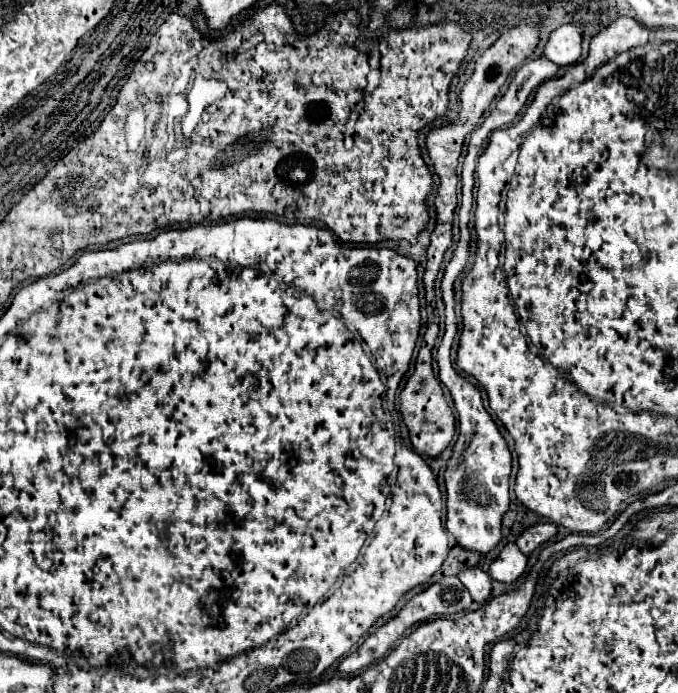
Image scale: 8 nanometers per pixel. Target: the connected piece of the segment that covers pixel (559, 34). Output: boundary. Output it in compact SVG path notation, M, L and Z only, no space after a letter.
M562 25L550 33L548 43L544 47L544 57L558 67L572 65L580 59L580 43L582 29L576 25Z

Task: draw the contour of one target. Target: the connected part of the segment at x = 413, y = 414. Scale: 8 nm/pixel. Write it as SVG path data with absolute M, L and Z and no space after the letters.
M426 329L422 347L416 357L416 369L400 393L400 413L402 413L402 419L408 427L408 431L410 431L412 447L420 455L428 455L428 457L440 455L448 447L448 443L452 441L452 437L456 433L454 413L450 411L444 391L442 391L442 387L434 375L434 369L432 369L432 347L434 347L436 337L438 337L438 329Z

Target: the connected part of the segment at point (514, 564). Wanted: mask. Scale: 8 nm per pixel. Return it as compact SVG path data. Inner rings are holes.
M508 543L500 551L498 559L490 565L490 577L500 583L514 585L526 573L526 567L528 567L528 557L520 553L516 543Z

